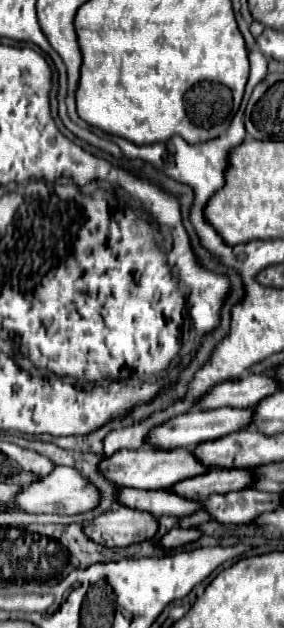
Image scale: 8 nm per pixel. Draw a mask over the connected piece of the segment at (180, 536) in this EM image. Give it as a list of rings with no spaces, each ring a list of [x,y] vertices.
[[[171,529],[169,533],[165,533],[161,539],[157,539],[157,545],[163,549],[171,549],[171,547],[179,547],[185,545],[193,539],[197,539],[201,533],[195,529]]]

